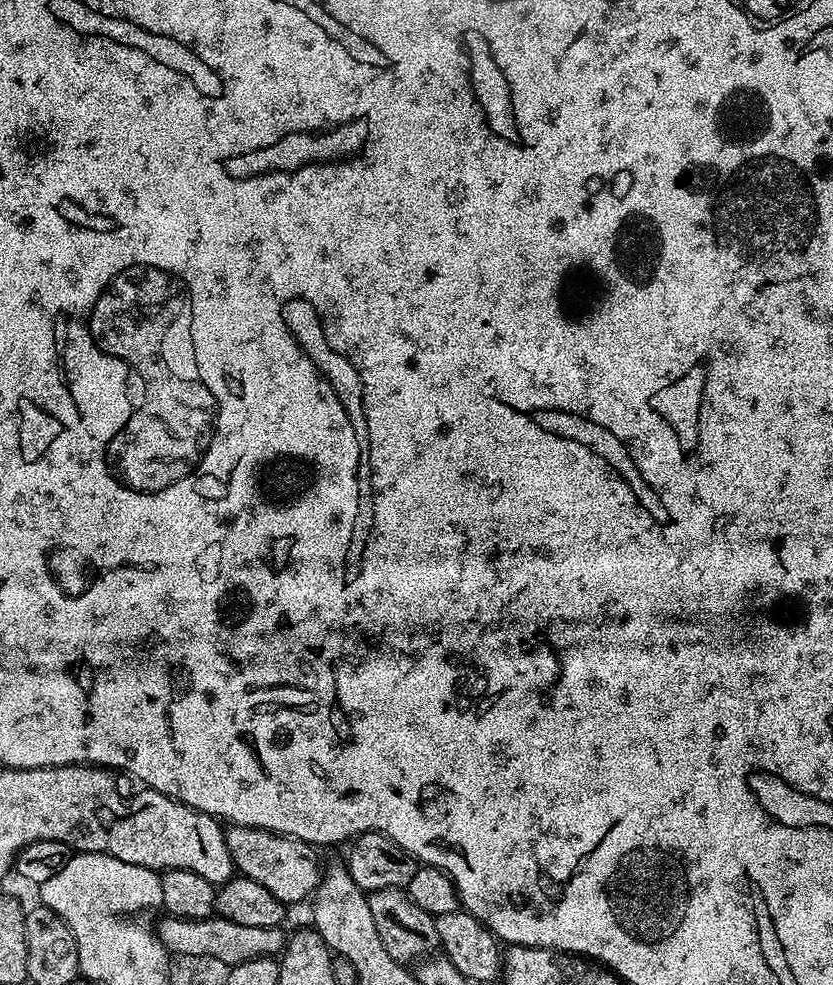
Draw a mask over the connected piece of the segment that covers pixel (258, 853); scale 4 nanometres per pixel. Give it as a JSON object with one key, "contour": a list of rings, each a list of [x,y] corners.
{"contour":[[[246,826],[229,827],[225,831],[224,837],[226,838],[226,846],[230,850],[230,858],[235,871],[239,875],[258,882],[258,886],[266,886],[266,890],[270,890],[270,894],[274,894],[274,898],[278,898],[285,906],[300,904],[304,899],[305,903],[315,893],[316,887],[319,886],[322,867],[320,868],[320,860],[316,857],[317,849],[313,845],[296,840],[293,836],[286,836],[278,832],[267,832],[261,828],[247,828]]]}

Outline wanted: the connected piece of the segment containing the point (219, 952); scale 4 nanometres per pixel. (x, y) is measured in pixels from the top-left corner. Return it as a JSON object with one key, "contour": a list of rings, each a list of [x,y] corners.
{"contour":[[[213,914],[207,920],[187,920],[170,915],[165,915],[163,919],[154,924],[154,931],[165,950],[176,958],[184,955],[213,955],[219,961],[235,966],[263,956],[275,957],[283,953],[286,943],[283,927],[241,926],[219,914]]]}

